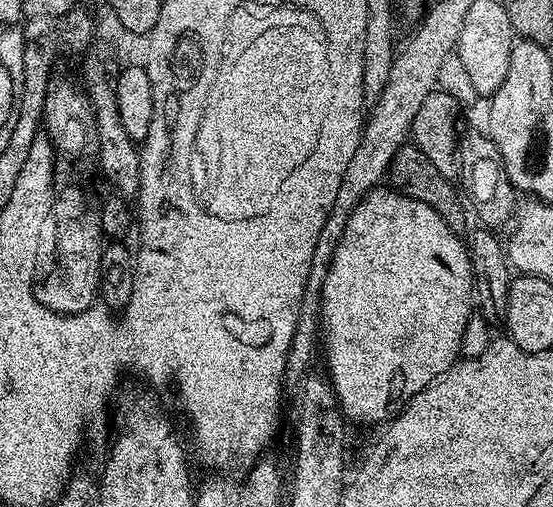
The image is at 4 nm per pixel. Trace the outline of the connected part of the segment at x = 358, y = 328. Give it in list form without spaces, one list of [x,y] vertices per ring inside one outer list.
[[[391,187],[383,188],[372,189],[363,201],[357,203],[353,215],[349,215],[349,221],[345,223],[345,233],[341,235],[341,243],[337,243],[337,251],[333,251],[331,266],[325,275],[323,296],[319,298],[321,357],[327,360],[325,373],[338,401],[339,412],[348,422],[356,421],[359,425],[375,425],[378,421],[390,422],[403,406],[409,404],[421,391],[425,391],[429,383],[437,381],[439,376],[449,371],[449,367],[460,360],[461,335],[465,333],[465,323],[469,321],[473,312],[471,255],[464,240],[453,231],[449,231],[445,220],[433,207],[406,197]]]

